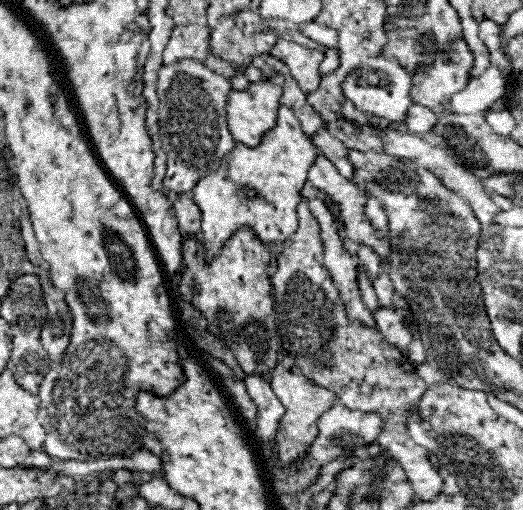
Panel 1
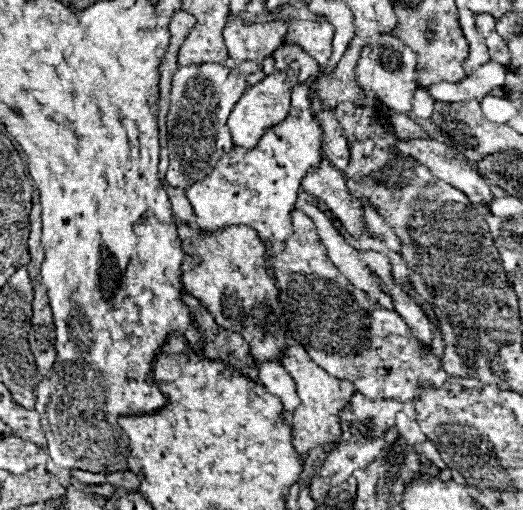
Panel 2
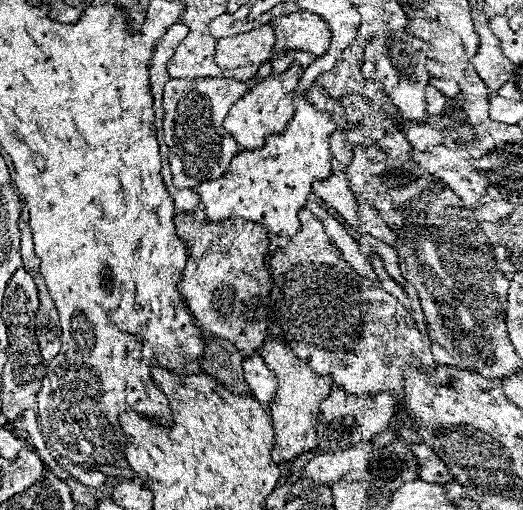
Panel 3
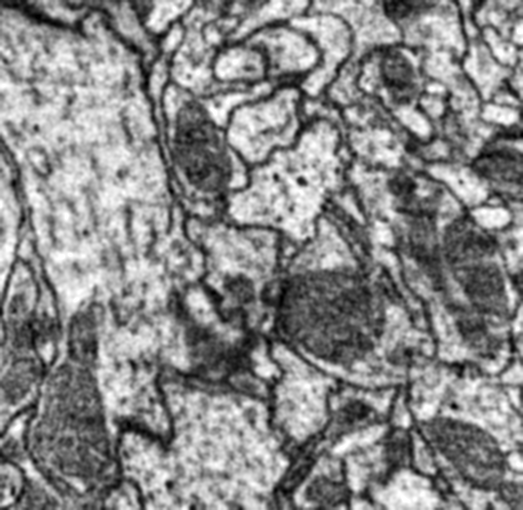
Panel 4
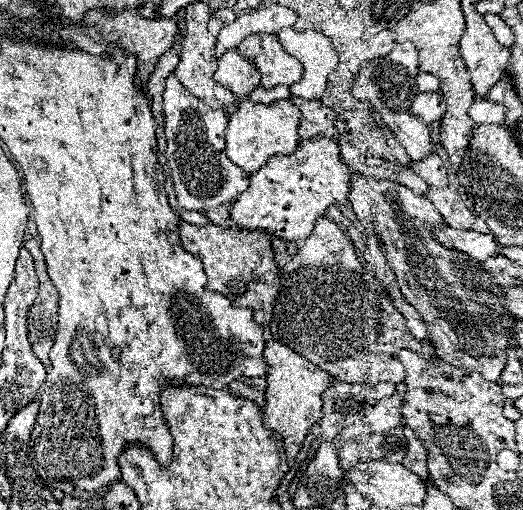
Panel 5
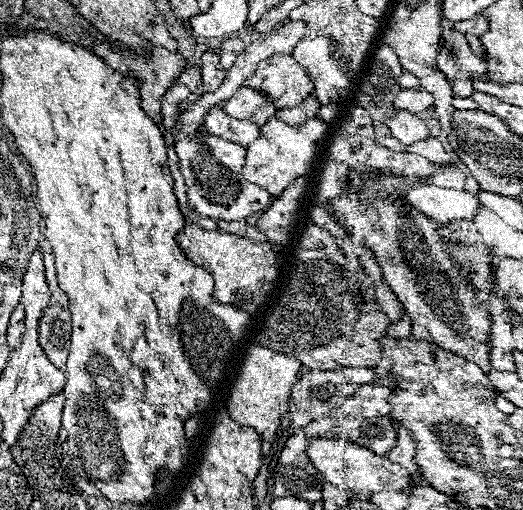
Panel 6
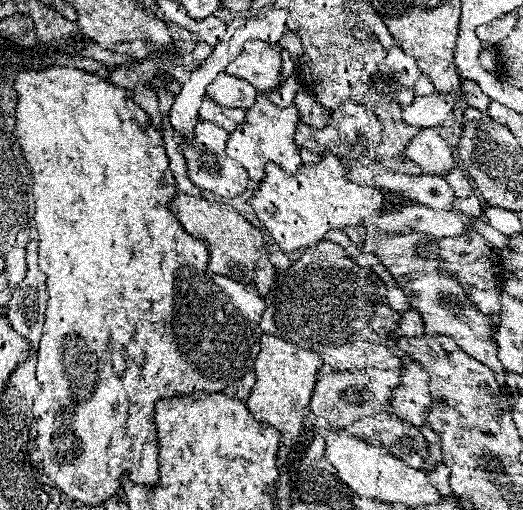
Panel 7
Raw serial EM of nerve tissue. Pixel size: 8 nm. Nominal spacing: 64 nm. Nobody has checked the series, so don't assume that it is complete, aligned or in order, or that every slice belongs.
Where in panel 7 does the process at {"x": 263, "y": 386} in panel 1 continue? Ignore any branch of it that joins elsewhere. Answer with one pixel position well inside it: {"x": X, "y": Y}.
{"x": 141, "y": 320}

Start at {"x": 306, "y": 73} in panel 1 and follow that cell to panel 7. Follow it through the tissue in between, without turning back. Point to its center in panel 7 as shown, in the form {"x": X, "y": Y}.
{"x": 259, "y": 64}

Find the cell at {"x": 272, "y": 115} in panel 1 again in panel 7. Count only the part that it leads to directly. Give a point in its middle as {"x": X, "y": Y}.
{"x": 269, "y": 134}

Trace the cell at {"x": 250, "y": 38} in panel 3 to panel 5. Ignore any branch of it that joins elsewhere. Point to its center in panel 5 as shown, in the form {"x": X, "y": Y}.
{"x": 238, "y": 75}

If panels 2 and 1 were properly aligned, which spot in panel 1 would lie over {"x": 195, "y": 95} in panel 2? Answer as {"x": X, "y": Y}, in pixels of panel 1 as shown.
{"x": 184, "y": 100}

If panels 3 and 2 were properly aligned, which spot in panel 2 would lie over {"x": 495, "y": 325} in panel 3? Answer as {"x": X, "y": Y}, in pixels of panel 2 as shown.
{"x": 507, "y": 338}

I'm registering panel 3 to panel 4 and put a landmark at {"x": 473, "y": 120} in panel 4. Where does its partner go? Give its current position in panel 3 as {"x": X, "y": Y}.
{"x": 476, "y": 116}

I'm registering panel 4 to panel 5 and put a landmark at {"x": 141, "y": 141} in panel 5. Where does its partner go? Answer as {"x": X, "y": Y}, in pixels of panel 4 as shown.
{"x": 141, "y": 140}

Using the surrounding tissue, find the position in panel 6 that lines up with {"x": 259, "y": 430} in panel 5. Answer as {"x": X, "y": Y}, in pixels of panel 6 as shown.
{"x": 232, "y": 423}

